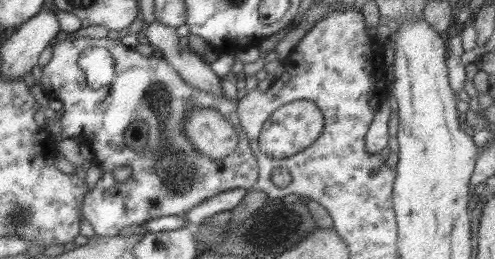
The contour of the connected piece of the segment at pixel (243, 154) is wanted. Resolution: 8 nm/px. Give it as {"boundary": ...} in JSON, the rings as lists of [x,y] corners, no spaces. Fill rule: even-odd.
{"boundary":[[[107,36],[100,39],[87,37],[64,39],[52,45],[52,58],[48,65],[44,67],[41,81],[38,84],[41,85],[45,95],[49,99],[61,101],[64,105],[64,113],[60,119],[62,137],[80,136],[83,142],[87,143],[93,151],[95,163],[100,166],[103,173],[95,187],[89,189],[89,194],[84,197],[82,205],[85,219],[89,221],[98,236],[117,236],[122,228],[129,227],[129,225],[142,225],[142,223],[153,219],[153,217],[183,215],[184,211],[199,205],[201,201],[205,201],[205,199],[209,199],[209,197],[213,197],[222,191],[239,187],[251,190],[257,183],[258,161],[251,151],[249,136],[245,128],[242,127],[238,116],[240,100],[234,100],[223,94],[216,94],[187,85],[160,54],[145,57],[135,48],[124,45],[119,38],[111,39]],[[97,46],[105,47],[112,53],[116,67],[115,77],[110,84],[99,89],[93,89],[87,83],[85,73],[79,67],[78,59],[87,48]],[[195,106],[219,110],[235,126],[239,141],[234,152],[230,153],[225,159],[205,157],[196,149],[193,150],[190,141],[185,137],[182,123],[186,113]],[[137,119],[143,119],[150,125],[148,145],[141,153],[131,150],[124,141],[127,126],[132,121],[137,121]],[[122,165],[128,165],[132,169],[131,177],[118,182],[113,173],[114,169]]]}

